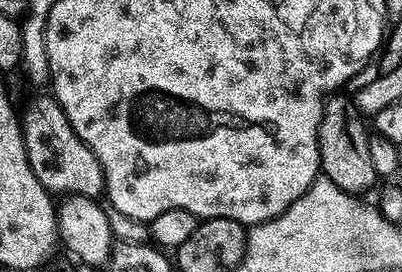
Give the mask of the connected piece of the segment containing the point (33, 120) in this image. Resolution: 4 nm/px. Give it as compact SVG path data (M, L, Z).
M51 96L44 97L28 113L28 125L23 126L24 148L28 151L28 162L34 175L49 194L75 197L99 198L105 192L104 168L86 142L72 130L68 116L59 101Z

